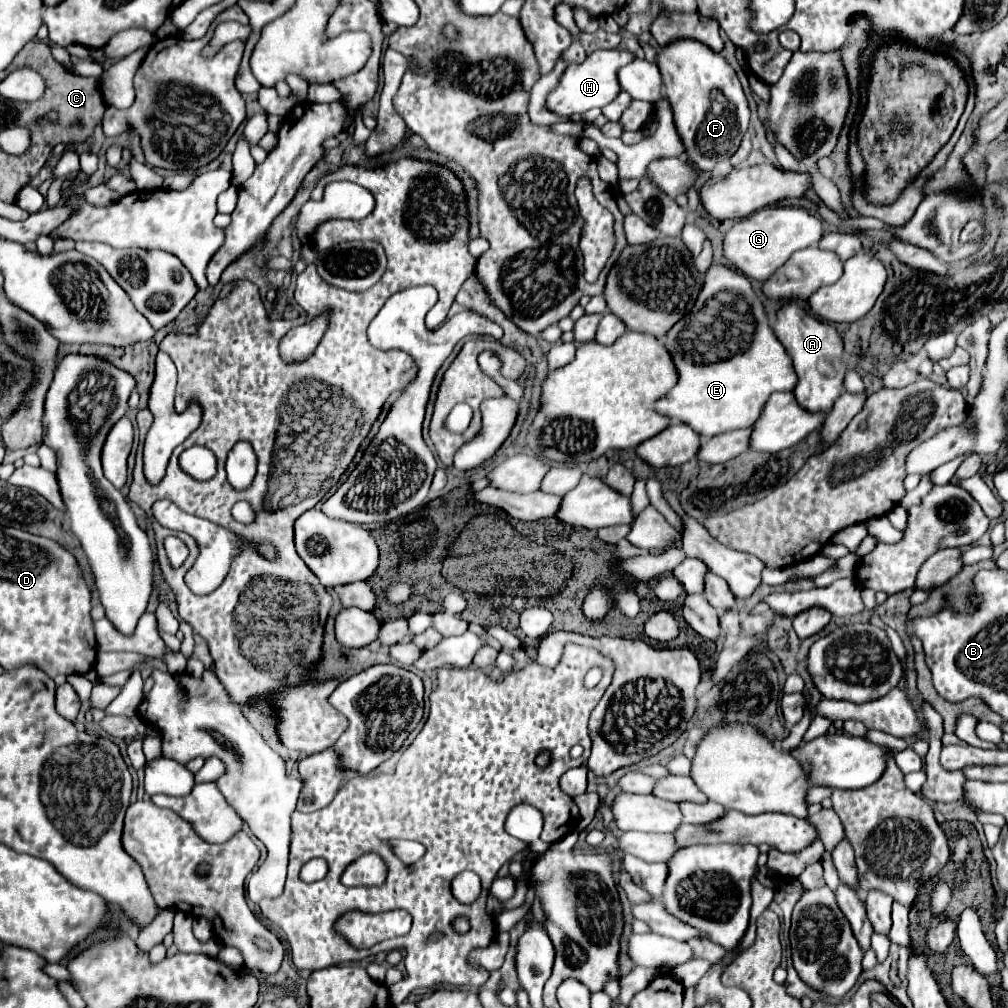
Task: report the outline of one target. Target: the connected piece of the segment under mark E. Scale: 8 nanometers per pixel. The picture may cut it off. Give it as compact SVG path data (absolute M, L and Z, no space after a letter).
M711 266L707 270L705 284L695 300L695 308L667 332L663 346L667 348L667 352L671 352L679 382L667 396L655 402L655 410L667 418L685 422L705 438L729 430L749 428L759 418L763 402L767 402L773 392L789 392L797 384L791 360L785 348L777 342L777 336L767 322L763 304L751 288L751 282L743 274L727 266Z

